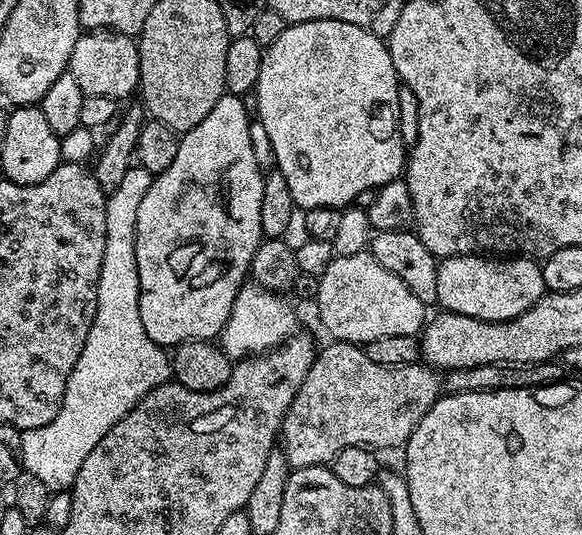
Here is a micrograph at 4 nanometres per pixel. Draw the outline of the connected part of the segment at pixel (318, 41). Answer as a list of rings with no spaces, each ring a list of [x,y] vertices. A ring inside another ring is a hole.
[[[311,20],[310,22],[294,22],[286,25],[283,36],[275,40],[275,44],[264,47],[259,68],[259,80],[255,97],[257,97],[257,114],[261,117],[261,126],[265,129],[265,138],[273,149],[275,169],[283,174],[290,189],[291,199],[297,208],[303,211],[311,208],[335,206],[348,207],[358,201],[360,194],[368,195],[388,182],[398,181],[402,177],[407,161],[407,147],[403,136],[399,132],[399,92],[401,86],[397,76],[397,69],[391,60],[391,52],[386,39],[377,38],[371,32],[359,28],[355,24],[347,24],[343,20]]]

